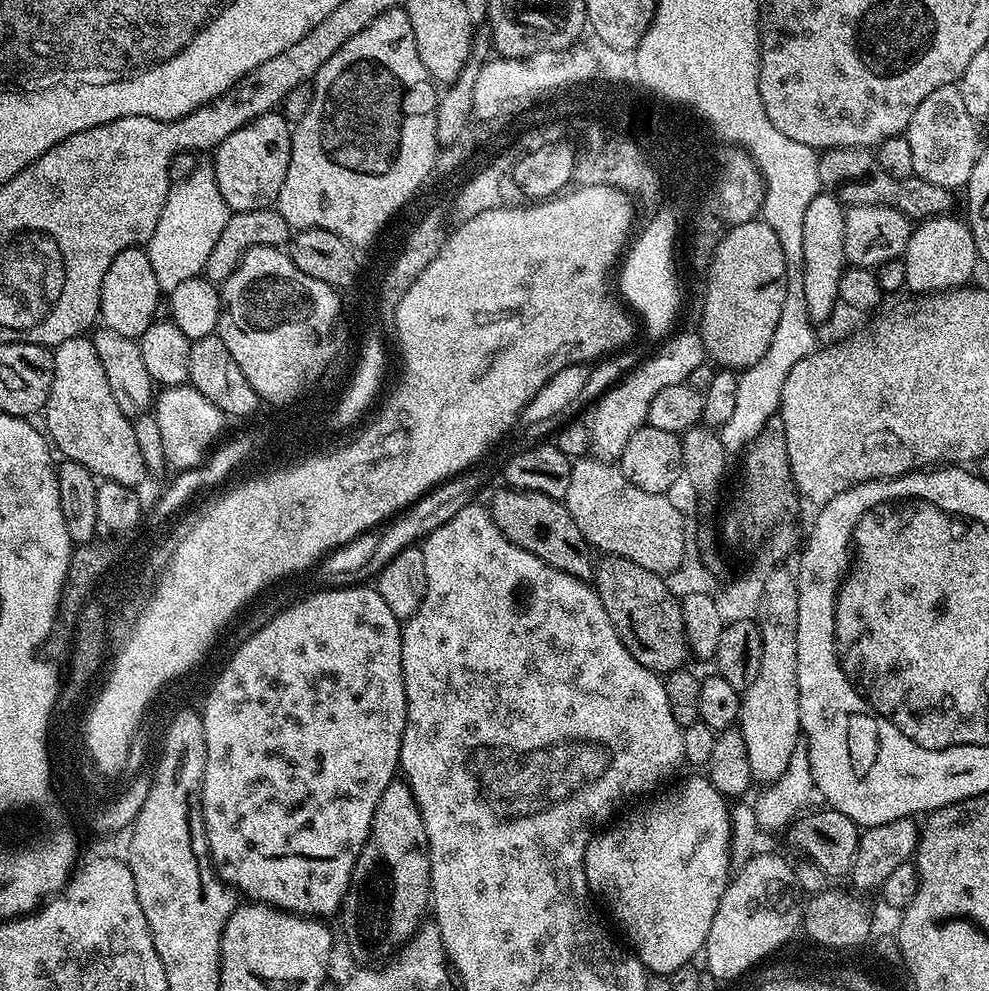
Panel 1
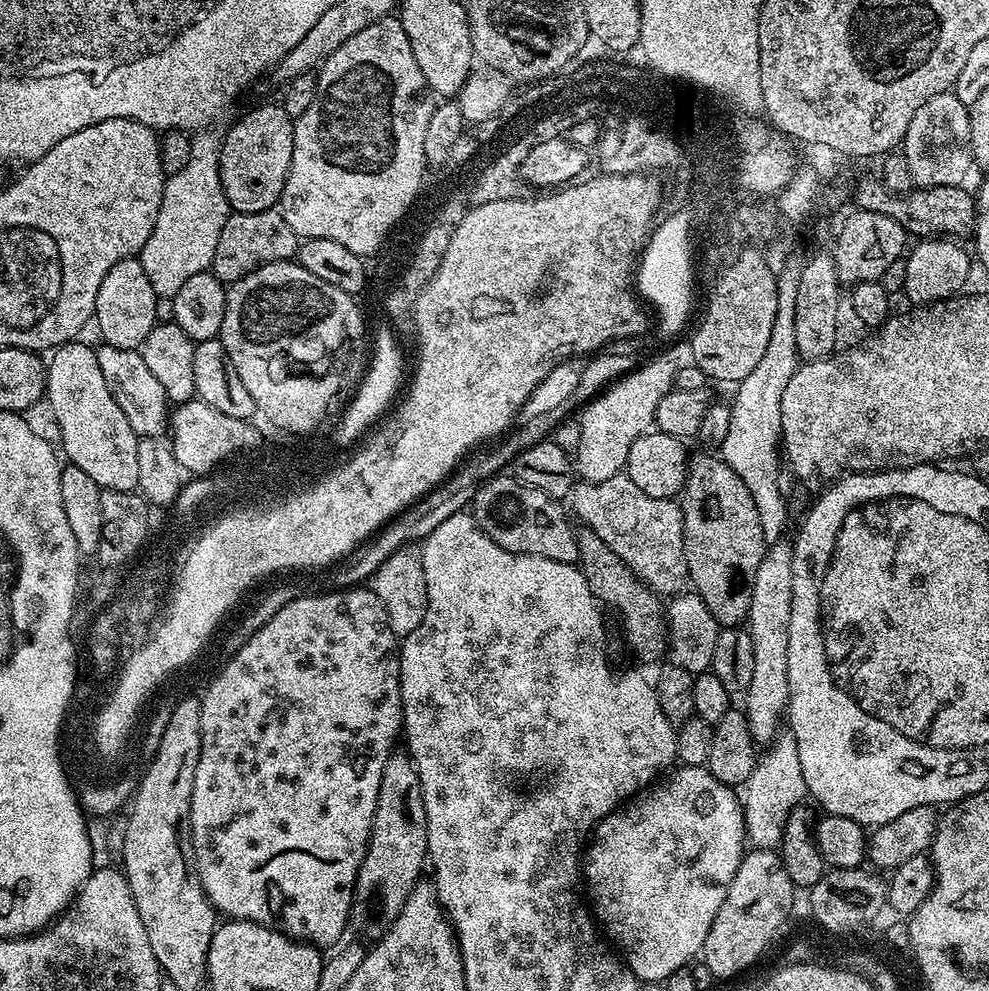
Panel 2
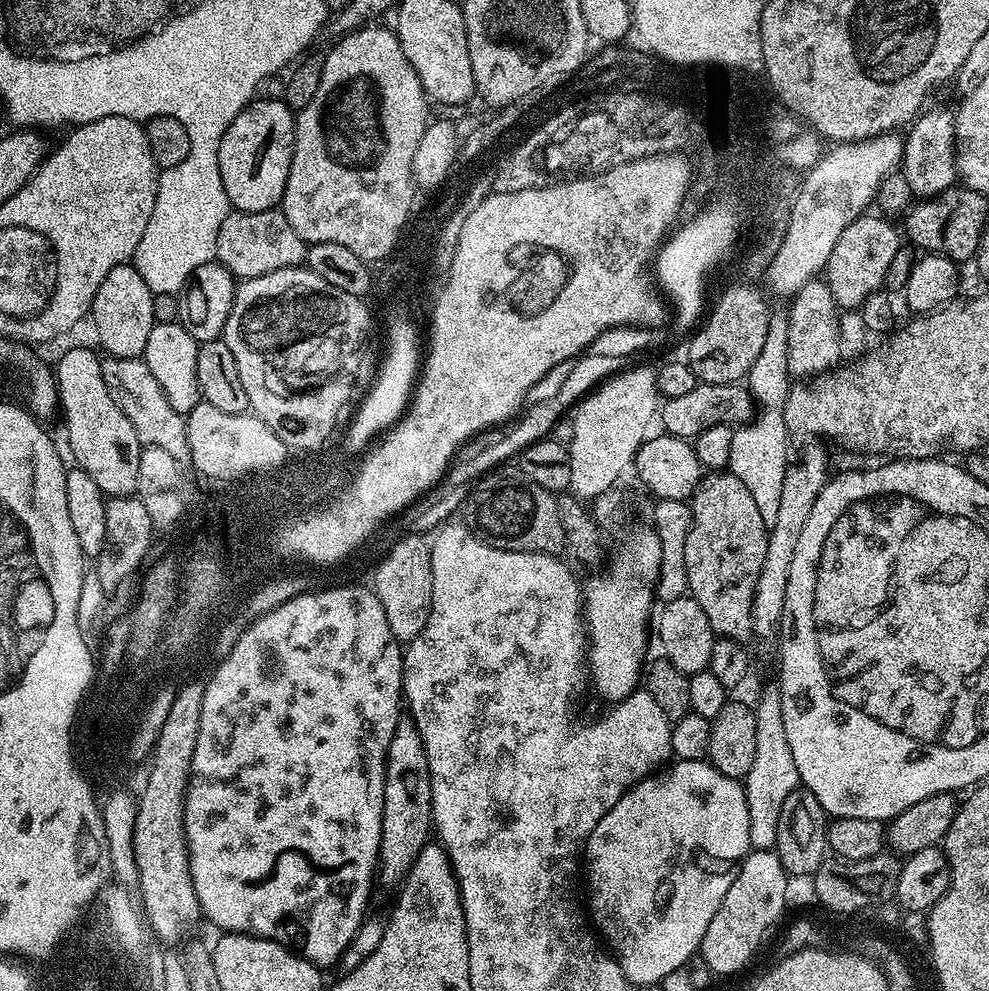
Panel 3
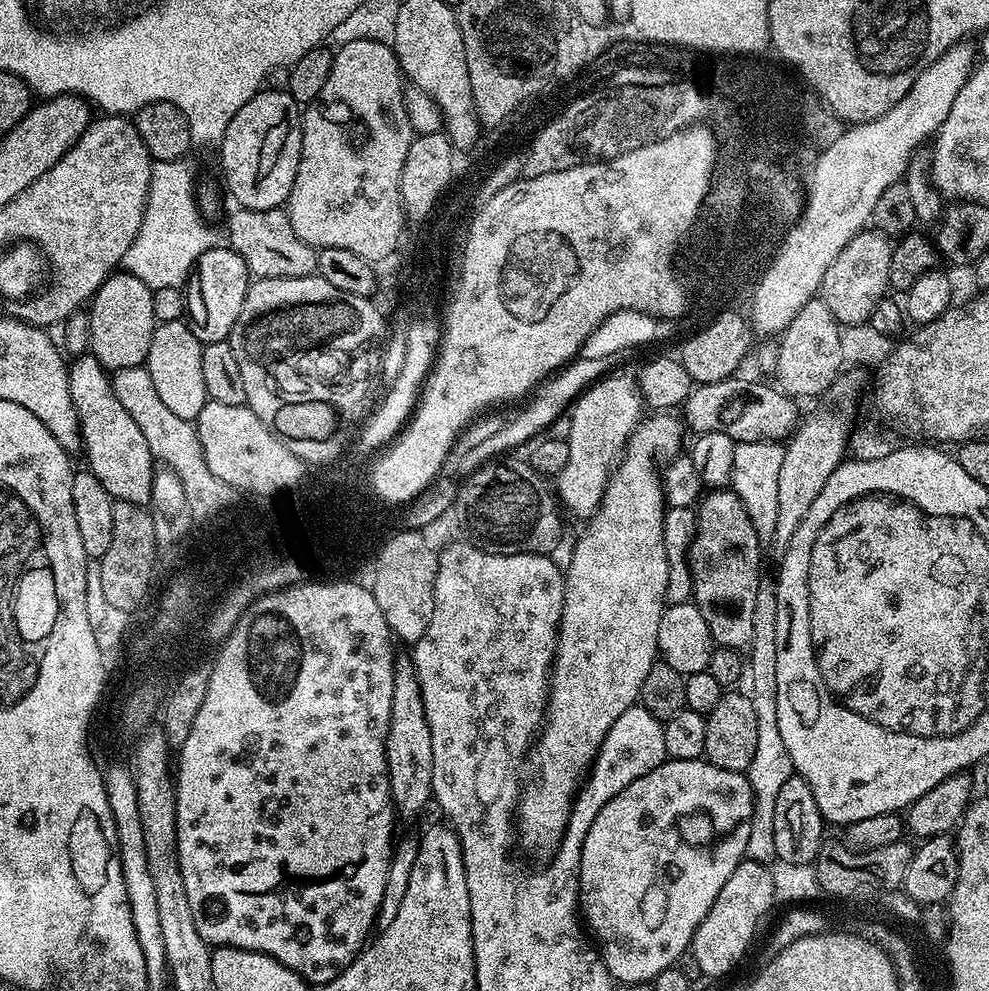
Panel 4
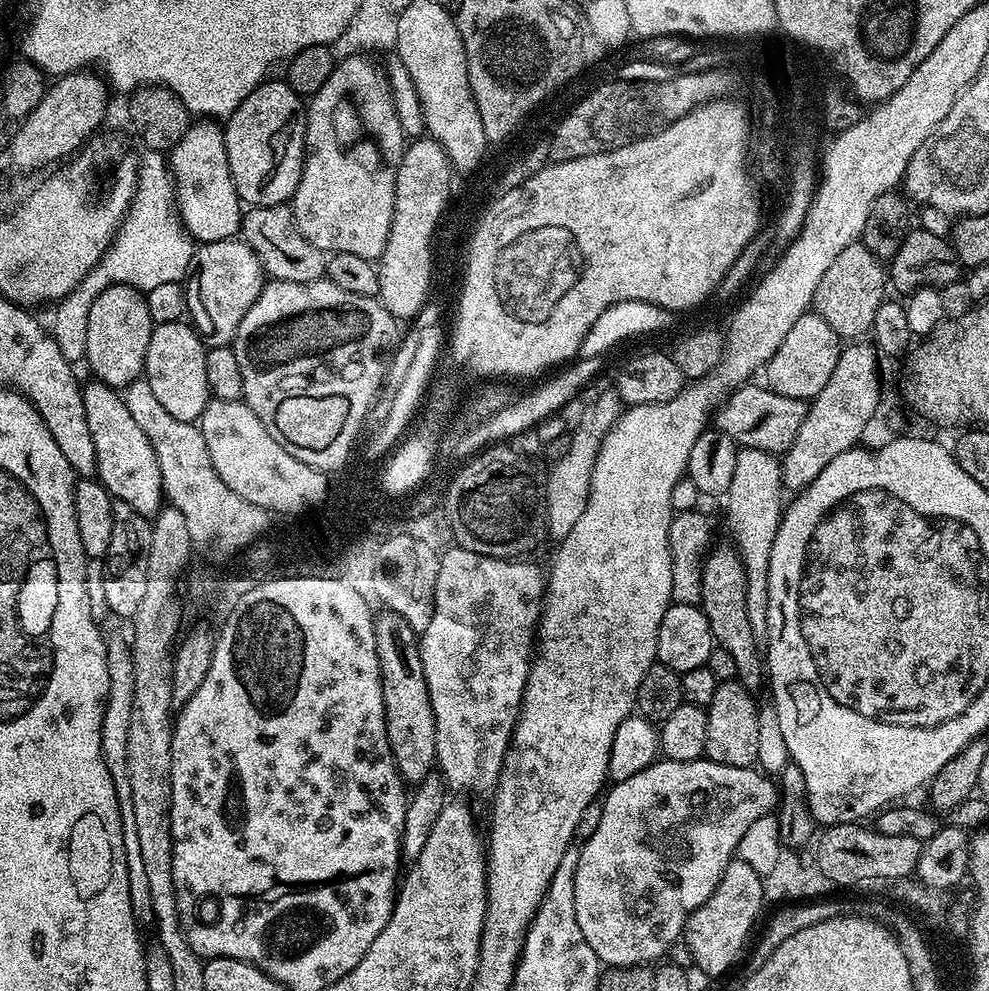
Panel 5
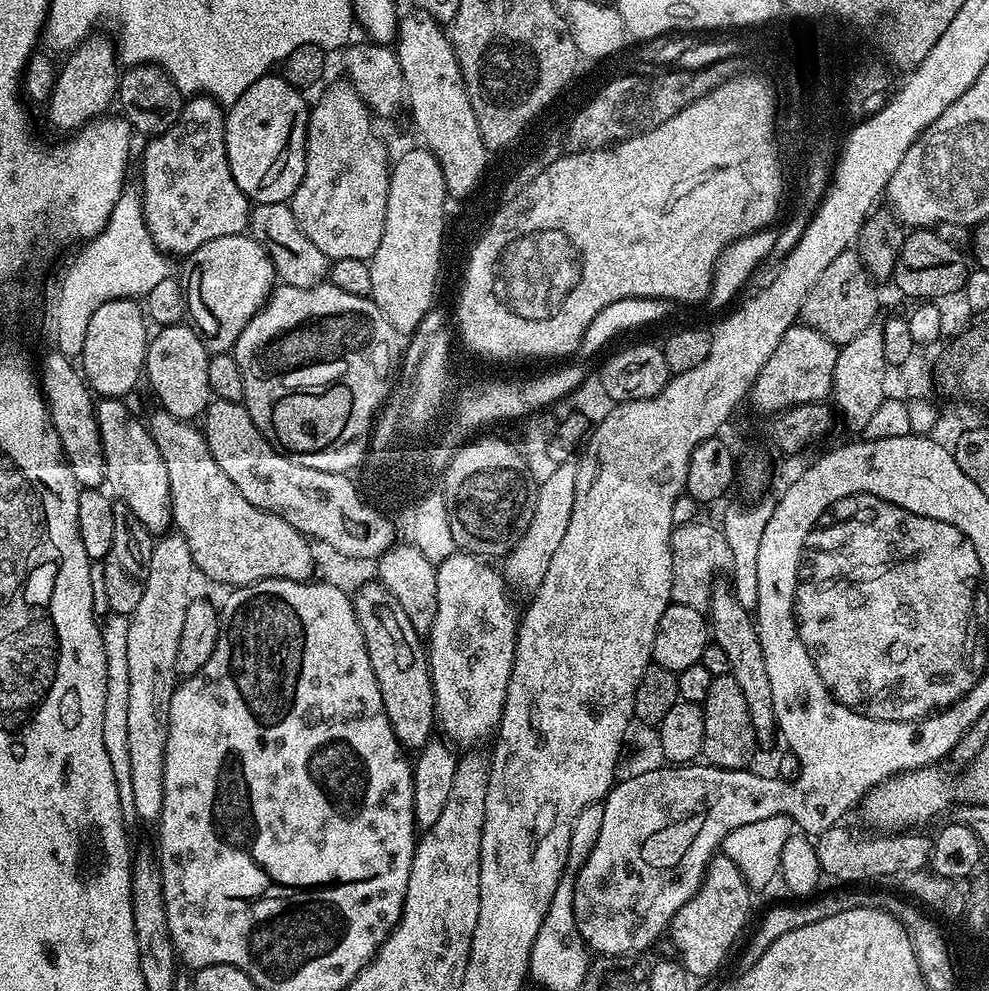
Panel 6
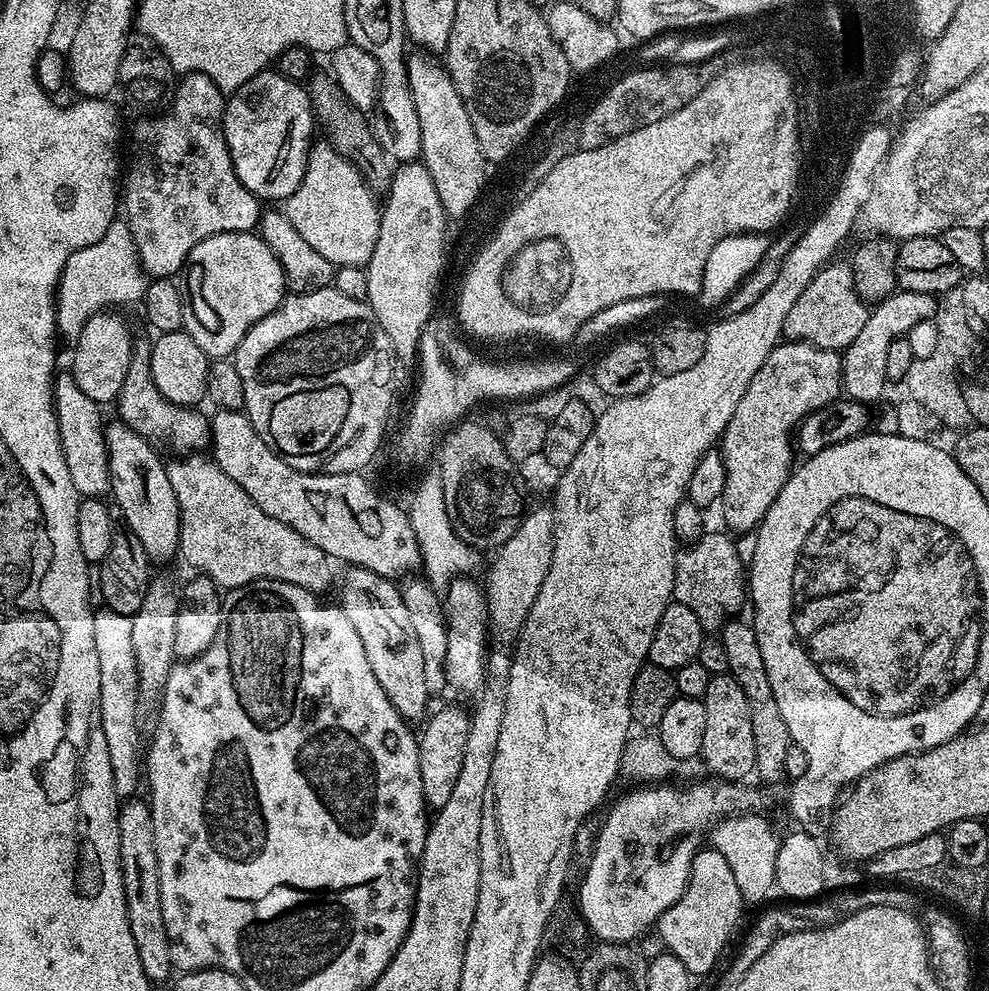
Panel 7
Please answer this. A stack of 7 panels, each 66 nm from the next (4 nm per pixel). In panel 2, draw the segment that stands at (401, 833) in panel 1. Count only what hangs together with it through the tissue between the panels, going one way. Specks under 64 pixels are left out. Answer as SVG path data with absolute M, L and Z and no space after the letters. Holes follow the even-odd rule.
M396 750L382 770L372 833L352 898L351 927L356 927L362 935L371 938L383 936L406 906L406 900L417 884L421 883L420 871L426 868L427 860L426 806L418 770L413 766L407 751Z

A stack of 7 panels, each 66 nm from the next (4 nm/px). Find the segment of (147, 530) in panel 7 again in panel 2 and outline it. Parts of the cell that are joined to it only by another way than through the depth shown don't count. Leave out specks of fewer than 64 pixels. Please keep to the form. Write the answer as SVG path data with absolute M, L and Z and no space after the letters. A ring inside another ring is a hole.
M69 342L60 345L46 360L46 405L56 419L60 431L59 447L67 463L90 474L102 490L138 489L138 437L126 422L126 414L114 402L106 381L98 366L96 348L93 345Z

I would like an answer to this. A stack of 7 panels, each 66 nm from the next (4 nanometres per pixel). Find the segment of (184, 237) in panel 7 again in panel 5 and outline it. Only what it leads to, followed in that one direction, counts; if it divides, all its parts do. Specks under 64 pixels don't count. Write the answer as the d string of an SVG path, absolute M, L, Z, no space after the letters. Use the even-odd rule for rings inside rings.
M216 122L189 123L186 134L166 156L168 171L175 184L175 204L180 220L193 241L209 244L219 240L233 239L242 228L242 201L230 174L230 162L226 158L224 130Z

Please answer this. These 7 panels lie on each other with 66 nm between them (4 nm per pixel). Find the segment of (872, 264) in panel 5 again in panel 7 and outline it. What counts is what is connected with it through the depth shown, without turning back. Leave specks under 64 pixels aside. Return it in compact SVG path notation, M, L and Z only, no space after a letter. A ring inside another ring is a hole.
M829 262L820 269L820 273L806 286L806 290L802 290L802 298L794 302L790 314L786 314L782 333L785 341L802 340L819 348L843 350L861 333L870 313L869 305L854 286L851 263L836 263Z

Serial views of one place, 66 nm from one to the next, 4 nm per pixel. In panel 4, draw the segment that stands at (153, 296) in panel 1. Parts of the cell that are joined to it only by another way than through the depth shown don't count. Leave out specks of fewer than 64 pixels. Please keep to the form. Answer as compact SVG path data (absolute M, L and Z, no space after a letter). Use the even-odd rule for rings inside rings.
M117 270L107 276L100 289L93 294L86 312L88 348L109 373L138 368L147 361L150 338L154 338L158 323L152 305L152 293L141 278L136 278L128 271Z

